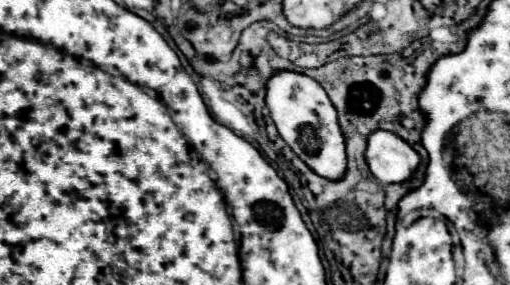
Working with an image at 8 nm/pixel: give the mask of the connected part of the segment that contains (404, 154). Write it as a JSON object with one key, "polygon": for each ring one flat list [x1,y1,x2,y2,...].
{"polygon":[[377,130,369,136,365,158,373,176,383,184,409,180,421,164,421,156,413,146,385,130]]}

